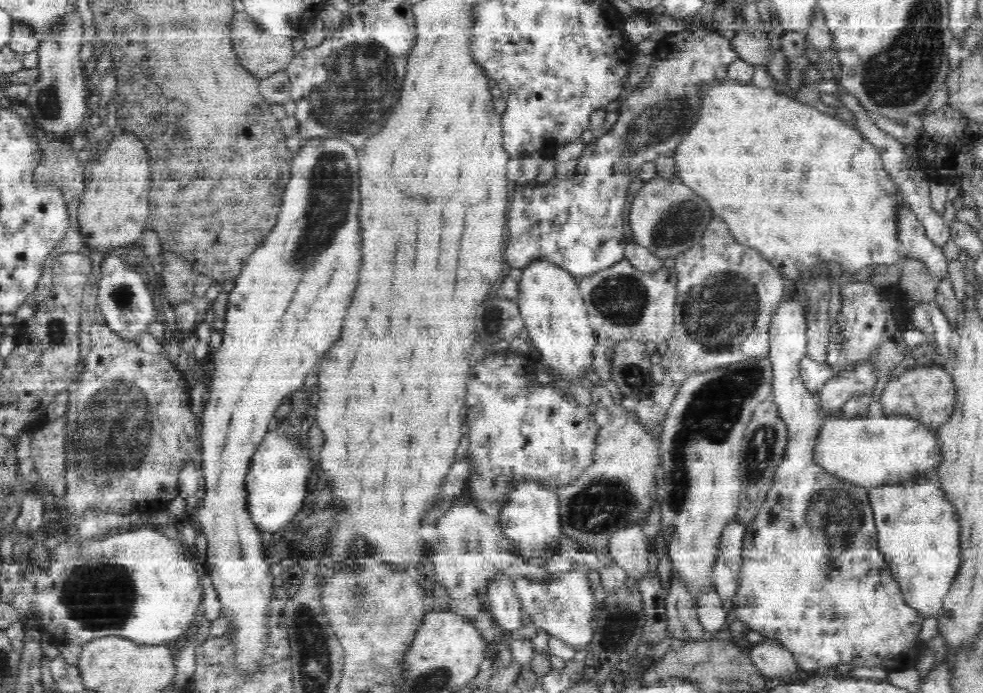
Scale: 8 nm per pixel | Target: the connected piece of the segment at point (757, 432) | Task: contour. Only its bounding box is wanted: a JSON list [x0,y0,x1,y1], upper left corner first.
[736,398,786,528]

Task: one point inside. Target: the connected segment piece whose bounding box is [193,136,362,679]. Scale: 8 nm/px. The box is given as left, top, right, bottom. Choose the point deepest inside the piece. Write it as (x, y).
(285, 310)

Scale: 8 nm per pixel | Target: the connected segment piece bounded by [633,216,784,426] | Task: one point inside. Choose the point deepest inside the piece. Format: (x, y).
(727, 295)

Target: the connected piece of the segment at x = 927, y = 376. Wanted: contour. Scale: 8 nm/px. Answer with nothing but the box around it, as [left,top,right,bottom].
[880,362,957,428]

